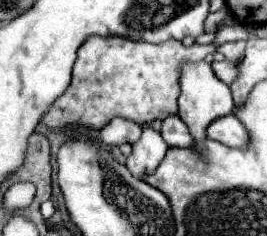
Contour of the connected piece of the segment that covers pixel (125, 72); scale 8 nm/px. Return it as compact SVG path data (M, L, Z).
M240 24L220 28L216 32L216 40L208 46L192 44L190 48L184 48L178 40L150 44L134 42L120 36L92 36L78 50L78 60L72 72L72 84L52 104L42 122L46 122L50 128L60 128L62 124L102 128L112 118L128 118L138 124L162 120L168 114L178 112L177 99L180 94L179 78L182 63L200 62L206 56L214 54L220 44L248 38L248 30Z

